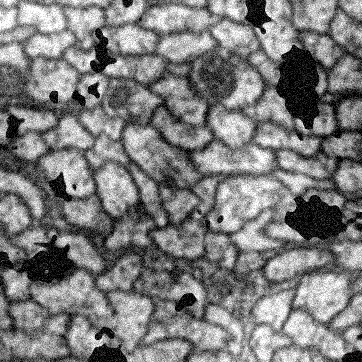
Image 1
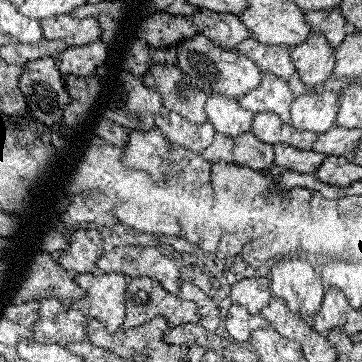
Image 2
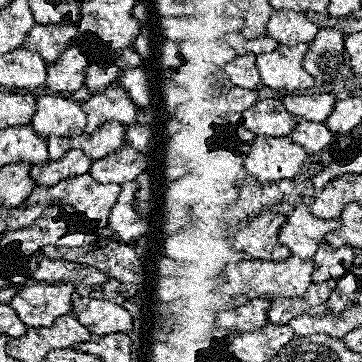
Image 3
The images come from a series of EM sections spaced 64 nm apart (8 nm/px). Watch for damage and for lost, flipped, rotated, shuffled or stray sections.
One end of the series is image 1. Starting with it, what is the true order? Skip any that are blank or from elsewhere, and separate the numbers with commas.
1, 2, 3

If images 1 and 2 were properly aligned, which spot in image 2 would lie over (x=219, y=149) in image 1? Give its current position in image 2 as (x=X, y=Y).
(x=218, y=143)

